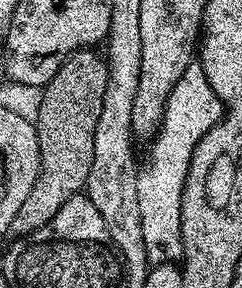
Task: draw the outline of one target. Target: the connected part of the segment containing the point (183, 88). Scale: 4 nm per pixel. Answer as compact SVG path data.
M194 62L174 86L164 111L160 131L151 141L148 165L139 173L139 200L145 250L153 265L181 259L184 243L180 237L180 203L190 158L207 132L224 116L224 103L214 94L199 62Z

